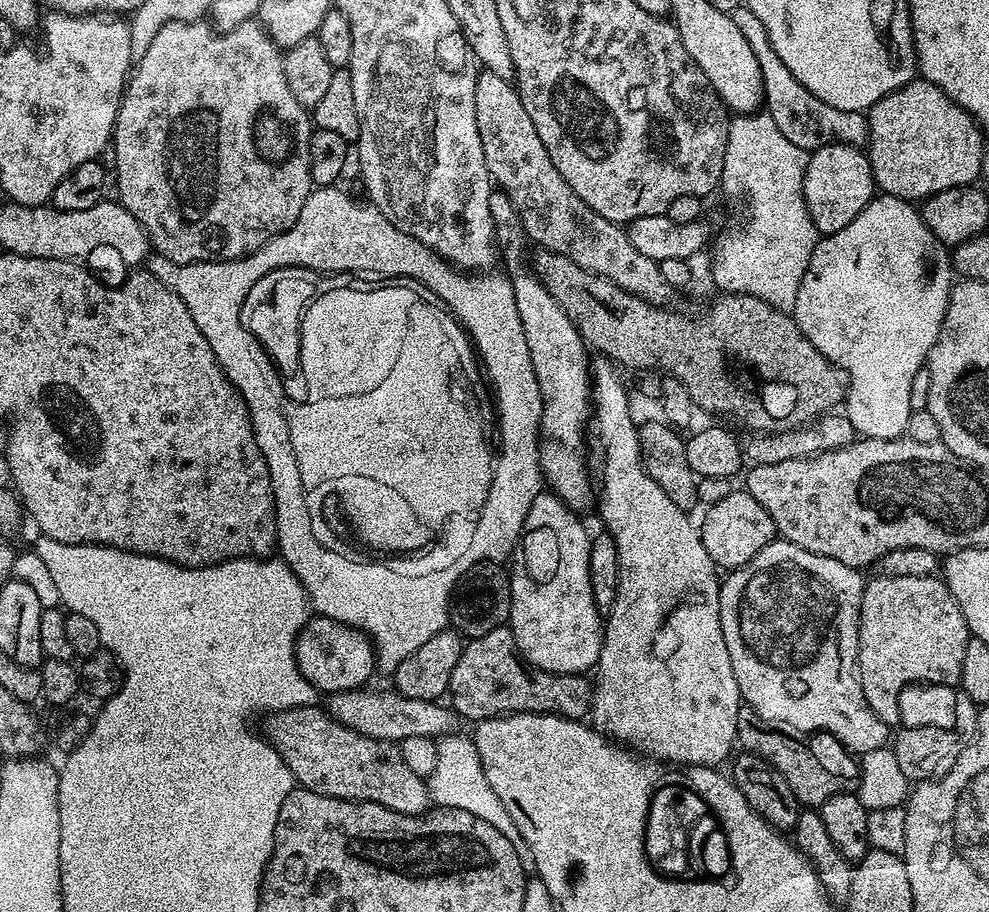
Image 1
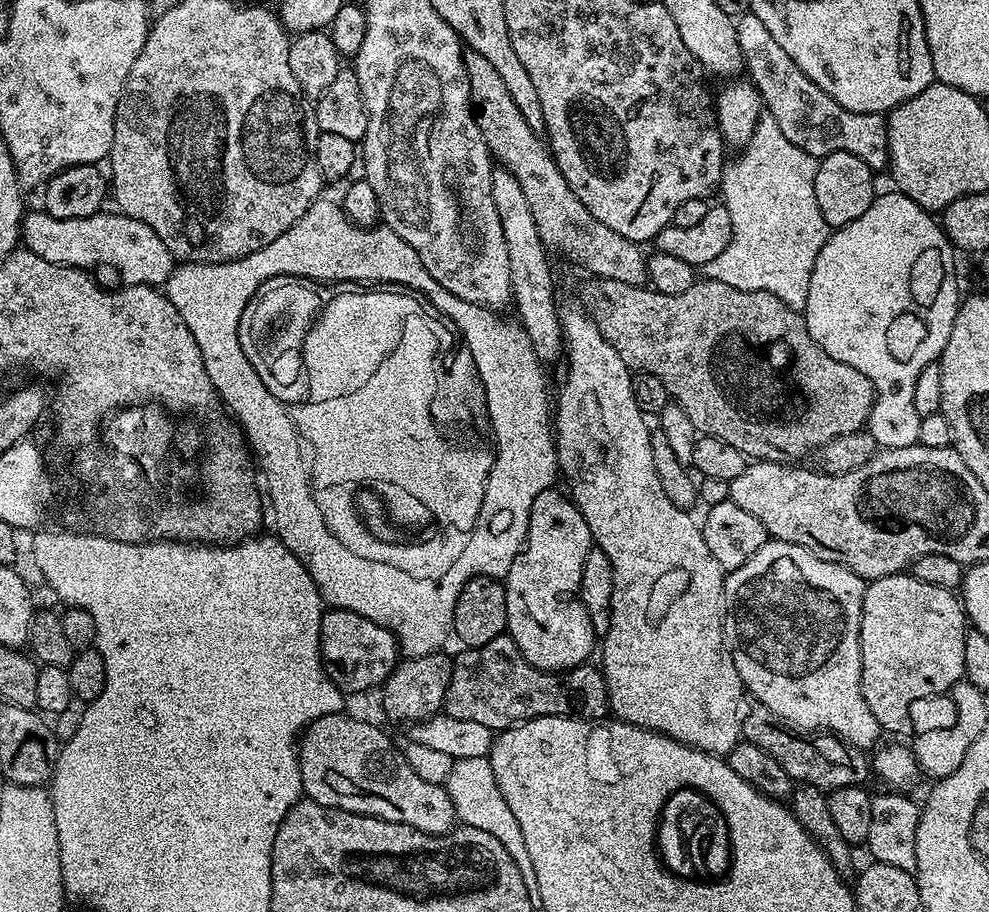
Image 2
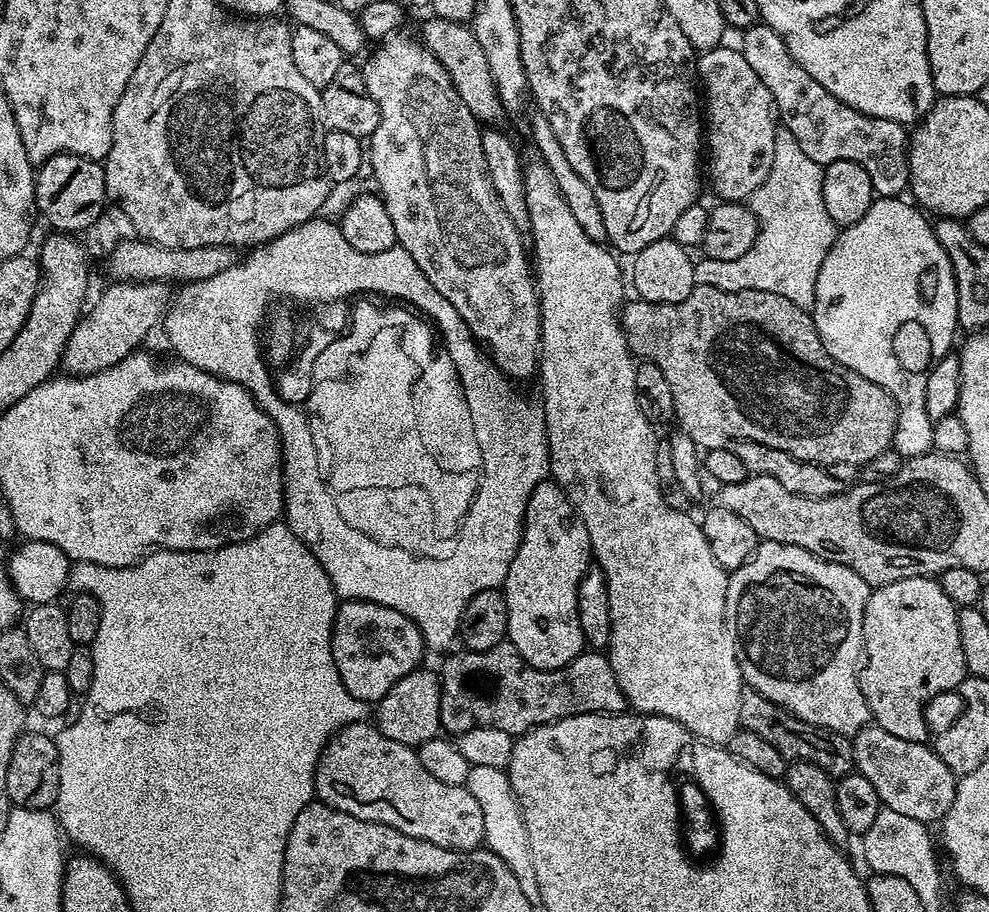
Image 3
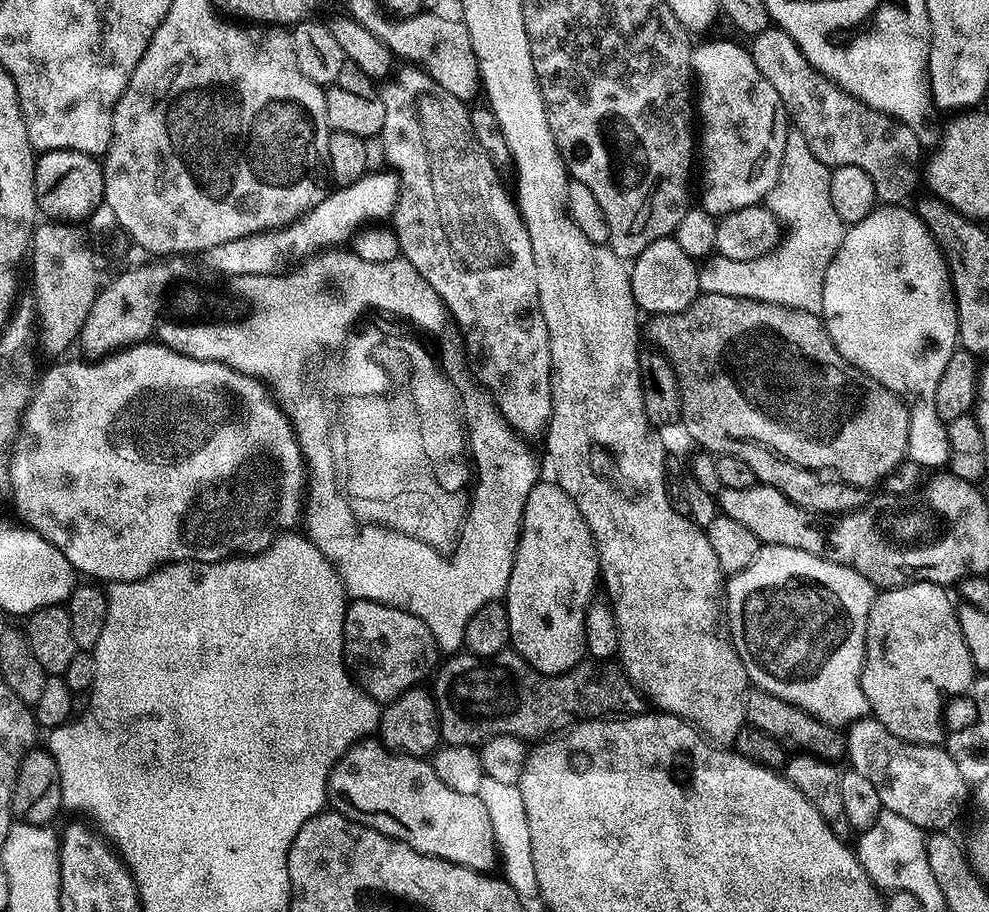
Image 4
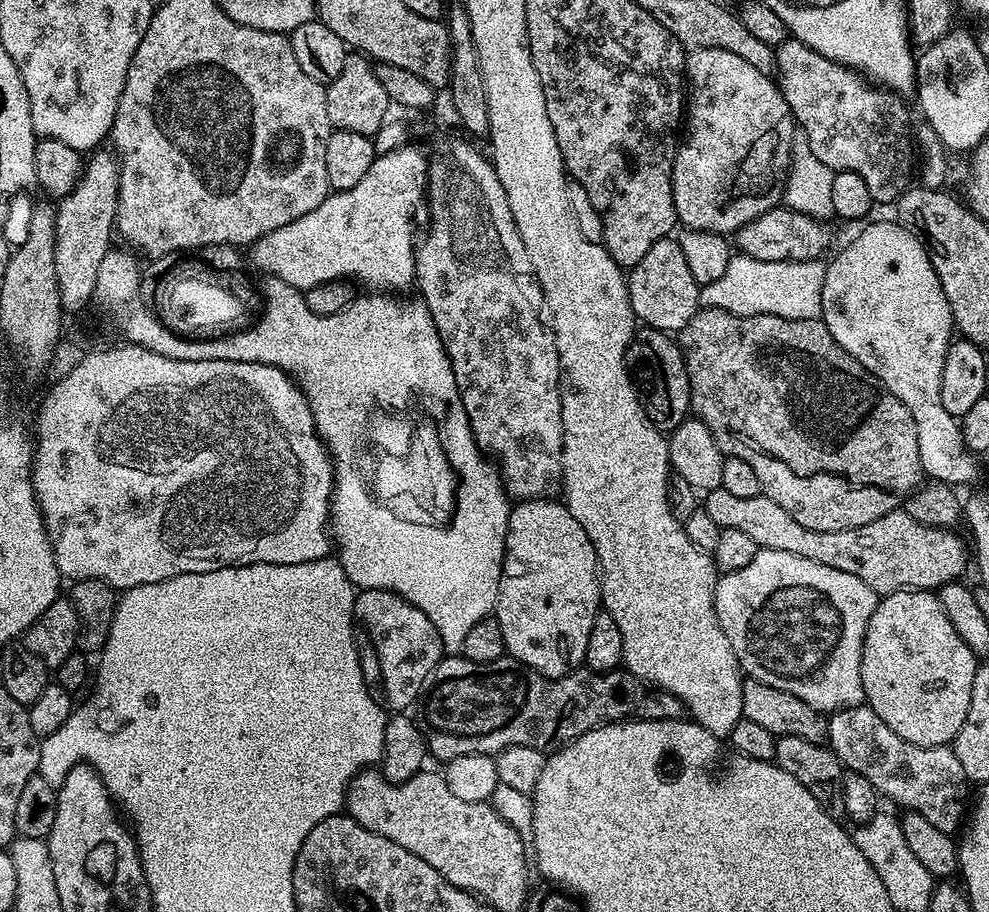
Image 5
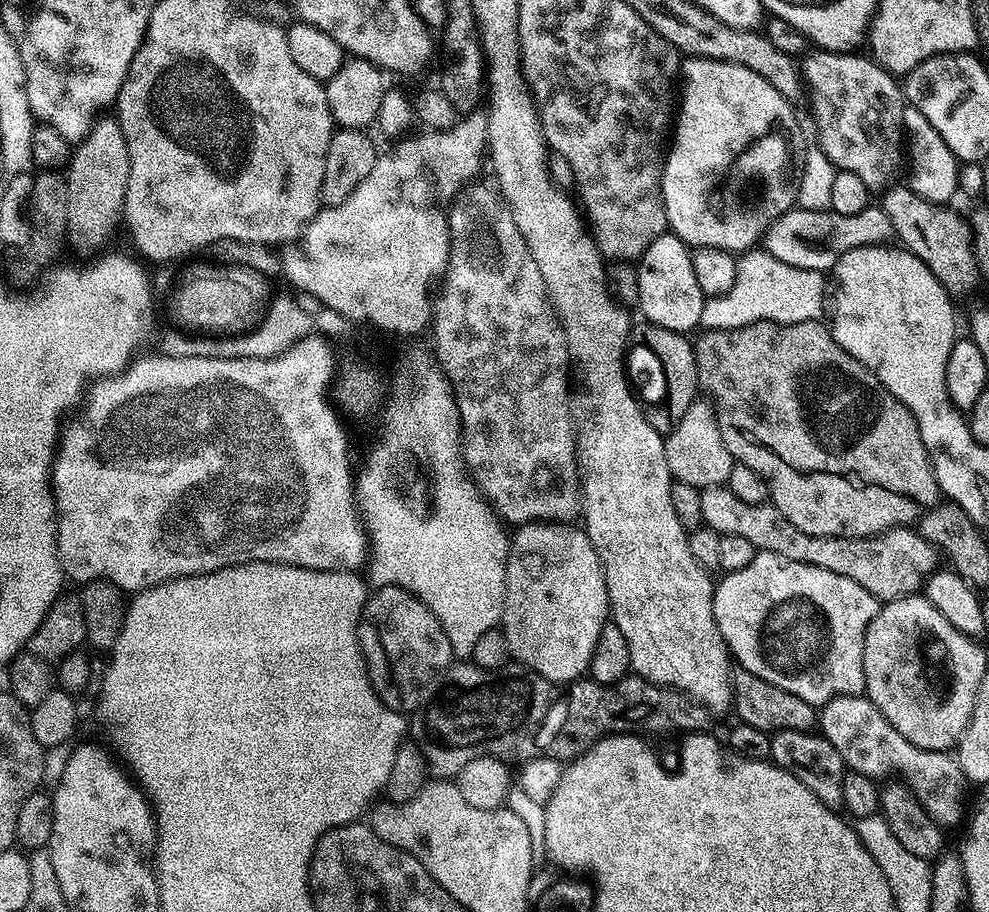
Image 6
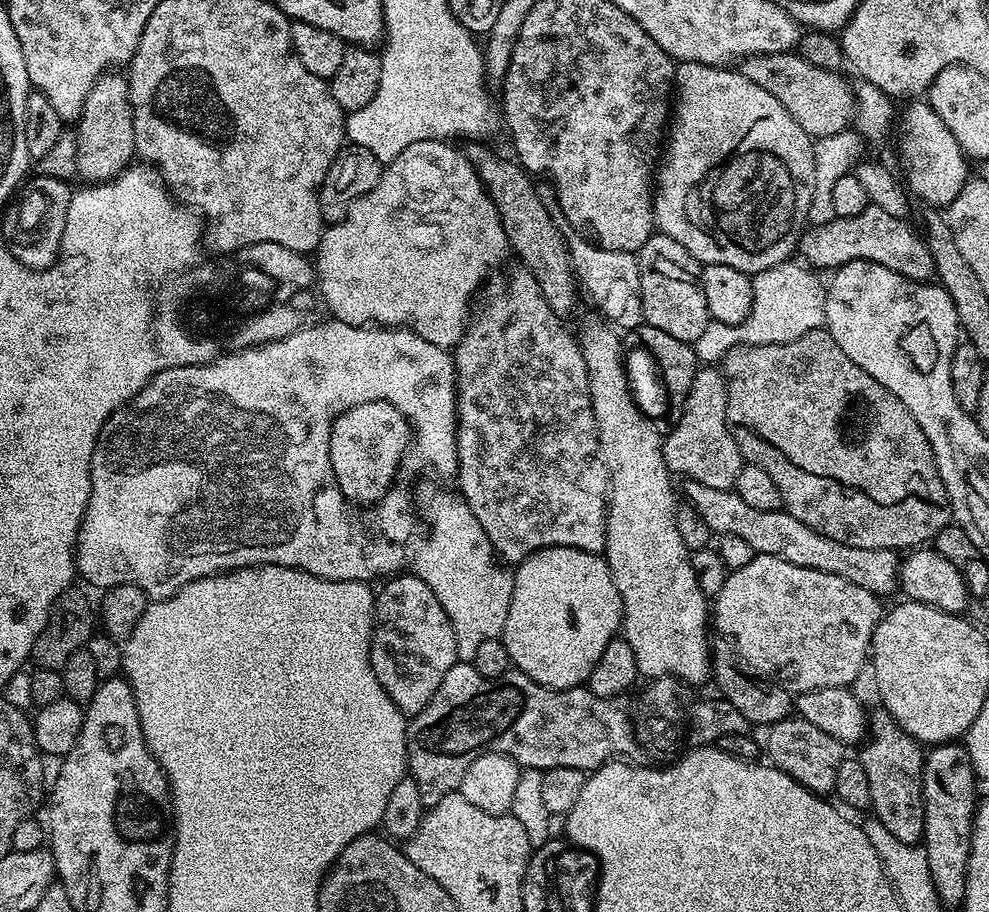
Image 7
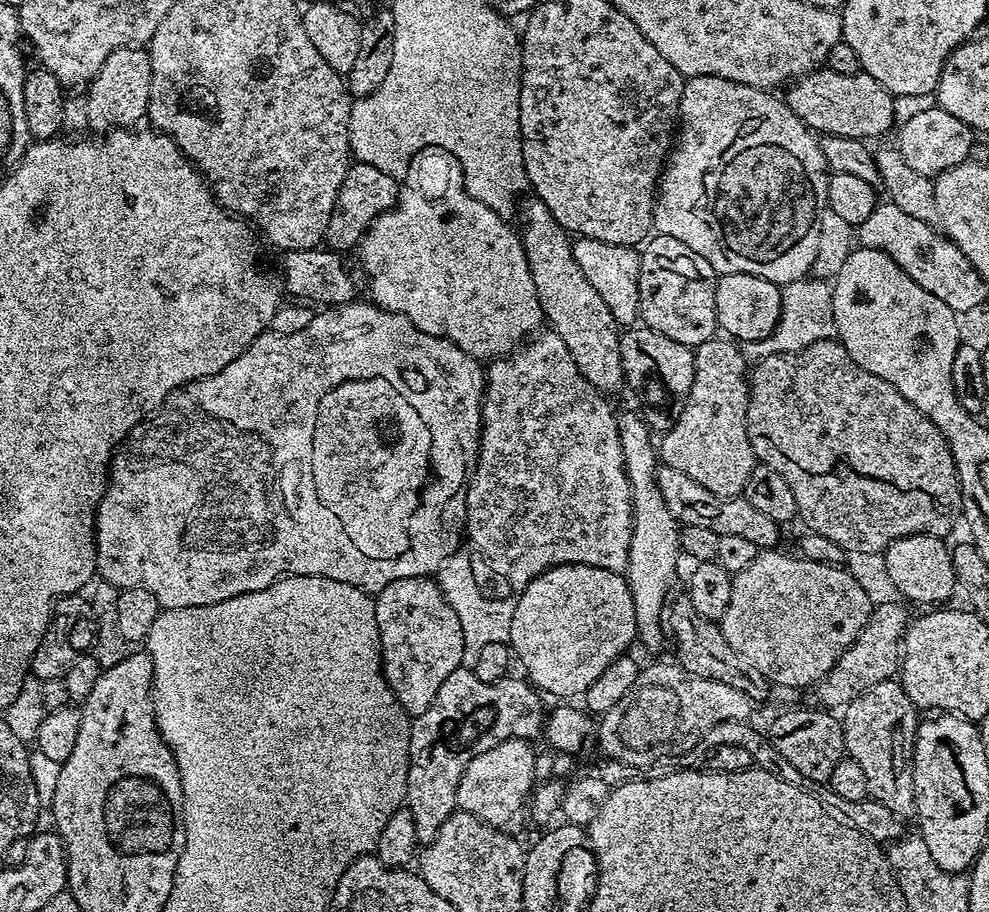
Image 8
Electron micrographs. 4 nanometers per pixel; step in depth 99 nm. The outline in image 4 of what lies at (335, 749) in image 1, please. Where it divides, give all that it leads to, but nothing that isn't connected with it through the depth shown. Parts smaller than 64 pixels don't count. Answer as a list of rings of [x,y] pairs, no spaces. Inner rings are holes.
[[[365,738],[359,744],[352,745],[348,753],[340,759],[332,768],[332,773],[328,779],[328,804],[335,811],[341,812],[343,816],[349,816],[354,822],[370,826],[374,830],[378,830],[382,834],[386,834],[395,840],[401,840],[410,845],[414,850],[418,850],[427,856],[436,856],[440,860],[448,860],[451,864],[461,864],[466,868],[472,868],[475,872],[488,874],[493,871],[491,869],[498,864],[498,847],[494,836],[494,826],[490,826],[490,814],[486,814],[486,806],[482,806],[479,796],[474,794],[458,794],[458,790],[450,790],[450,786],[446,786],[442,782],[442,778],[438,778],[438,774],[433,770],[431,763],[427,759],[419,756],[402,756],[391,750],[386,750],[384,745],[372,738]]]

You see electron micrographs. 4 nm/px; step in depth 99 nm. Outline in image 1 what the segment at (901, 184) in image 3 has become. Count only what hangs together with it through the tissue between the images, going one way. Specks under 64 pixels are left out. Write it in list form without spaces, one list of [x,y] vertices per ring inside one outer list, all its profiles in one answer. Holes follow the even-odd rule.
[[[747,6],[731,12],[734,26],[746,37],[750,44],[750,50],[754,52],[754,58],[758,58],[758,70],[762,70],[762,84],[764,86],[764,104],[770,118],[778,130],[782,130],[785,138],[790,138],[794,146],[803,148],[811,154],[817,148],[830,146],[831,144],[850,144],[853,146],[864,146],[868,143],[868,117],[862,112],[851,112],[850,110],[834,110],[834,106],[826,106],[822,98],[814,98],[790,70],[786,70],[786,62],[778,58],[774,46],[770,42],[770,34],[766,34],[766,26],[758,19],[758,14]]]

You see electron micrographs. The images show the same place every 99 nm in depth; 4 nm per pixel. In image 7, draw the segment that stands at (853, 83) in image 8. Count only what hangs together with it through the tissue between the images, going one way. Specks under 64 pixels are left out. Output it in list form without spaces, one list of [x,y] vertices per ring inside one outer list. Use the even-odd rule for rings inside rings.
[[[795,51],[779,52],[769,56],[749,56],[739,65],[738,70],[750,78],[766,94],[774,94],[782,106],[813,138],[849,131],[856,115],[856,98],[853,85],[847,84],[836,72],[827,72],[818,66],[810,66]]]

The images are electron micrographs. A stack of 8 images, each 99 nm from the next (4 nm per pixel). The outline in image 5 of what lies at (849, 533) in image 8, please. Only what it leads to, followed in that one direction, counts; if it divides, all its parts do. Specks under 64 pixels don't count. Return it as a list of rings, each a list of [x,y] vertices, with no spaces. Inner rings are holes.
[[[740,442],[740,458],[742,458],[742,462],[750,462],[750,466],[754,466],[754,474],[758,474],[758,482],[762,482],[763,495],[769,496],[774,502],[778,502],[778,506],[782,506],[782,510],[786,510],[786,514],[790,518],[794,518],[794,522],[798,522],[810,531],[850,531],[854,530],[855,527],[866,526],[886,514],[897,511],[913,494],[908,488],[896,488],[896,486],[888,486],[888,484],[884,486],[884,490],[880,490],[880,488],[854,490],[850,484],[846,484],[844,480],[834,478],[834,476],[792,476],[792,474],[788,474],[788,468],[784,464],[770,460],[772,456],[768,456],[764,452],[750,450],[742,442]]]

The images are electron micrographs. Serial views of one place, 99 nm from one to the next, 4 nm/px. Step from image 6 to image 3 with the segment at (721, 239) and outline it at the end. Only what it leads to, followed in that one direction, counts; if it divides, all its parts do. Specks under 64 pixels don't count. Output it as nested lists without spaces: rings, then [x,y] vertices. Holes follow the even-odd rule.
[[[717,46],[699,53],[696,62],[702,96],[706,101],[706,172],[712,175],[712,188],[724,202],[744,202],[766,182],[776,153],[778,113],[776,103],[766,90],[766,82],[750,70],[743,51]]]

